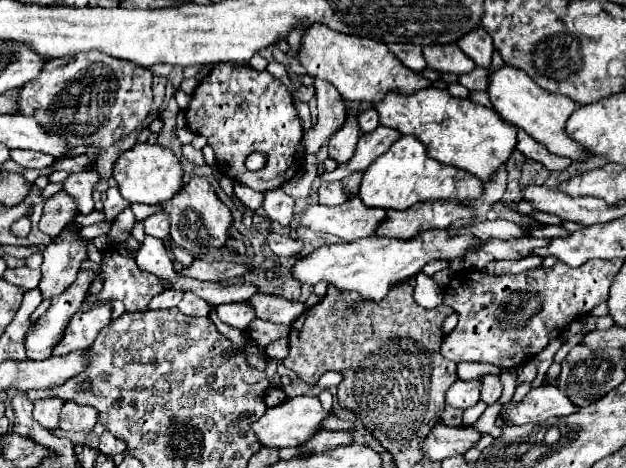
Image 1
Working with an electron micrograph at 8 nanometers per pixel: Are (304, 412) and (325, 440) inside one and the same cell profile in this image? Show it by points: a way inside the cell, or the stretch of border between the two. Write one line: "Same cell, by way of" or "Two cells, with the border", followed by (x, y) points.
Two cells, with the border (298, 448), (300, 445), (305, 444), (306, 441), (309, 441), (310, 437), (314, 436), (314, 433), (319, 432), (319, 430), (321, 429)

